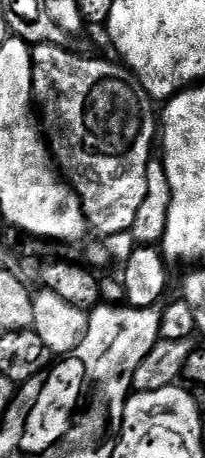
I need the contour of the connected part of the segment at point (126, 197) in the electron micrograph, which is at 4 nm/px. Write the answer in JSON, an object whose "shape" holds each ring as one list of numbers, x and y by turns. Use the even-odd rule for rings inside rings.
{"shape":[[36,45,31,51,31,92,45,130,45,140,60,174,79,196,88,226,107,237,126,234,133,227,133,219,145,199,145,171,153,160,151,144,157,141,157,109,149,94,140,89,130,69,119,63,82,57,69,50,62,45]]}

